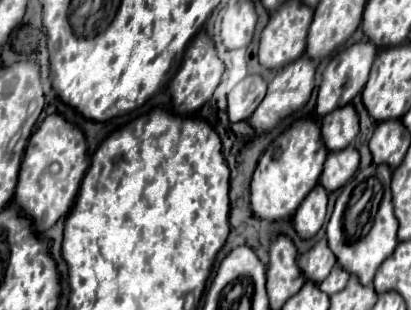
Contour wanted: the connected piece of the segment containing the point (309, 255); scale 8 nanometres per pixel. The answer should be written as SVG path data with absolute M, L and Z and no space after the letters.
M326 240L316 242L308 252L304 252L298 260L300 270L304 272L304 276L312 282L322 282L322 278L326 278L326 274L330 274L332 266L336 264L336 256L332 254L332 250L328 248Z

